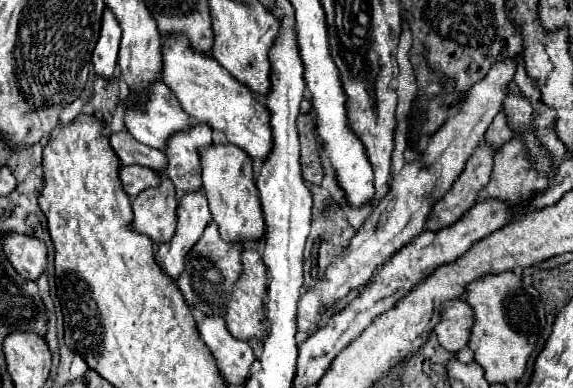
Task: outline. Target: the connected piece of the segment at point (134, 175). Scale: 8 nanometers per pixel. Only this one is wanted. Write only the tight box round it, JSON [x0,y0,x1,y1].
[121,166,161,200]

